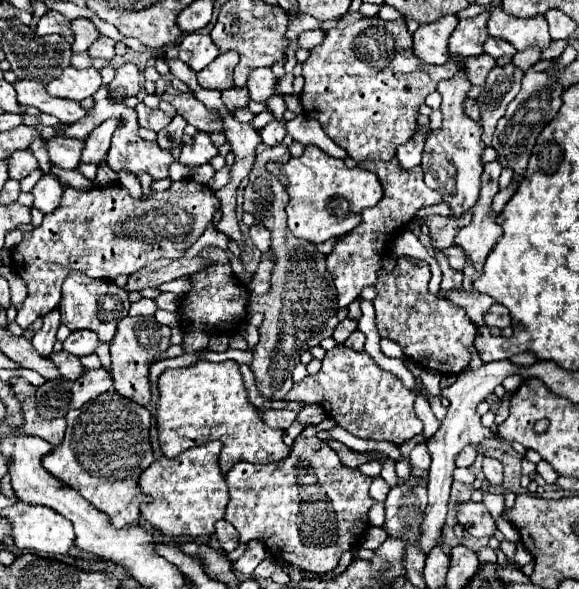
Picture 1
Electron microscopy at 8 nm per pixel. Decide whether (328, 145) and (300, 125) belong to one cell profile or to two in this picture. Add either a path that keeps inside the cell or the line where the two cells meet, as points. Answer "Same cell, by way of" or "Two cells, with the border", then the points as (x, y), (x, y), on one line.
Same cell, by way of (310, 135)

